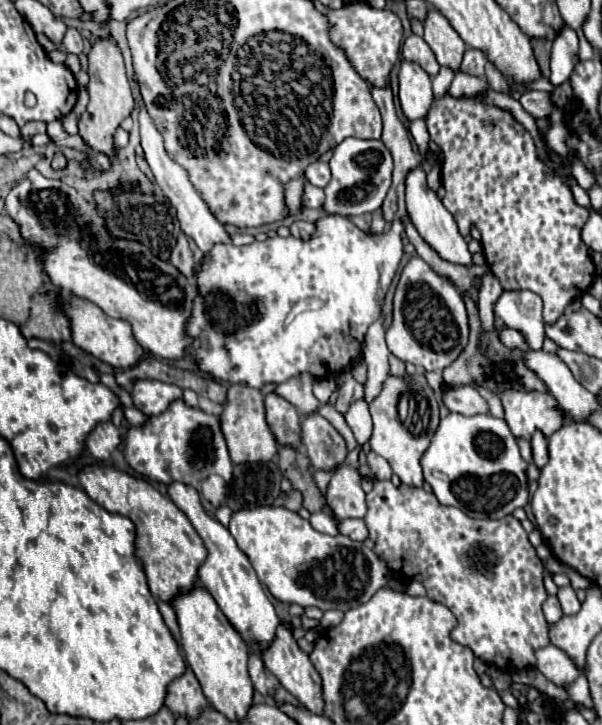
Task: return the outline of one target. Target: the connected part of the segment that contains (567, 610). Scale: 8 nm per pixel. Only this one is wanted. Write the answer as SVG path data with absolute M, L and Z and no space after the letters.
M563 586L559 592L557 592L557 598L561 602L561 608L563 608L564 615L573 615L579 612L581 604L575 596L575 590L571 586Z

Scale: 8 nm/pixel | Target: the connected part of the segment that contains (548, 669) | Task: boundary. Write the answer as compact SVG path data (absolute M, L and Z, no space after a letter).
M553 644L535 650L535 658L537 670L557 686L567 686L579 676L579 670L577 668L573 670L571 658Z

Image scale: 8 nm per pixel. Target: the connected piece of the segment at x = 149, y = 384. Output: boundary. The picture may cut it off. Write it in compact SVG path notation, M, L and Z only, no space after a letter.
M139 380L131 390L131 398L137 410L147 416L157 416L169 406L169 402L181 398L181 388L159 380Z

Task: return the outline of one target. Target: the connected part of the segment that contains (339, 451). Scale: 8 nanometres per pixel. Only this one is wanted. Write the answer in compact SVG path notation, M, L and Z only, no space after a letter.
M319 412L301 418L301 442L311 458L313 470L331 470L347 456L345 440Z

